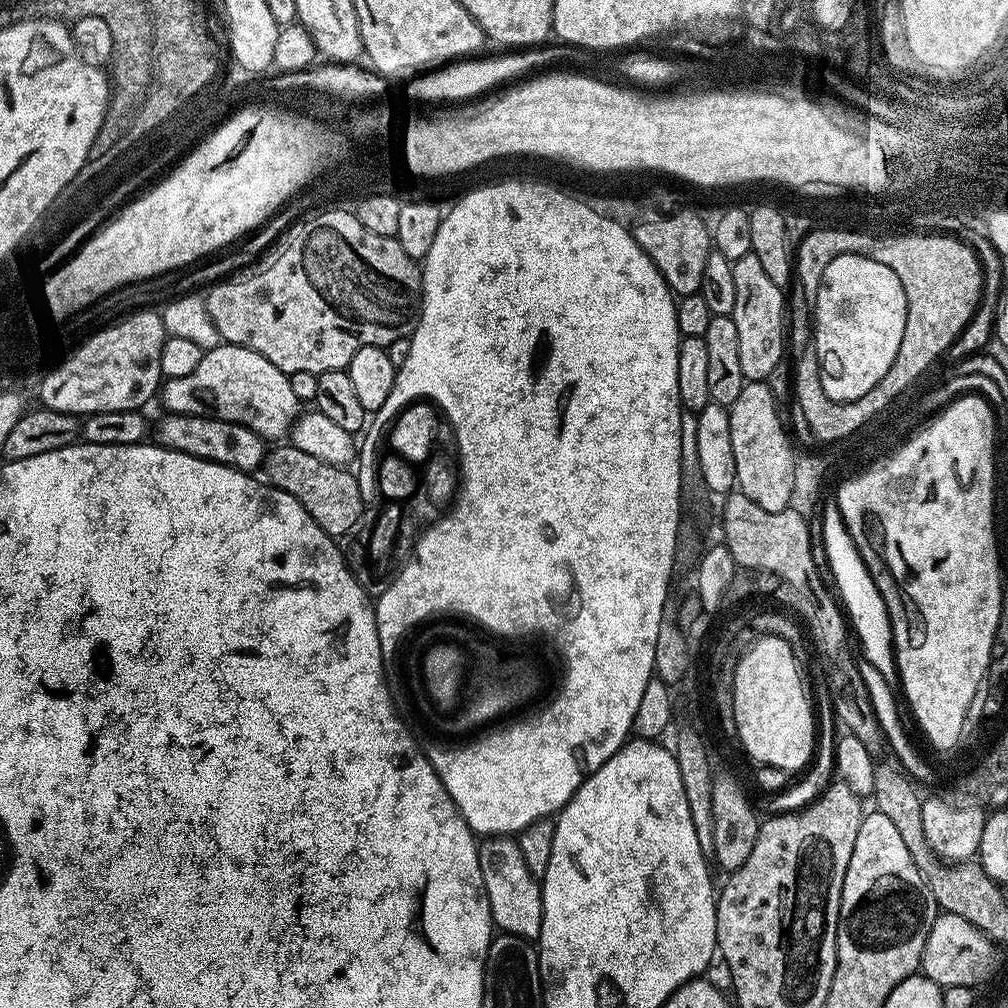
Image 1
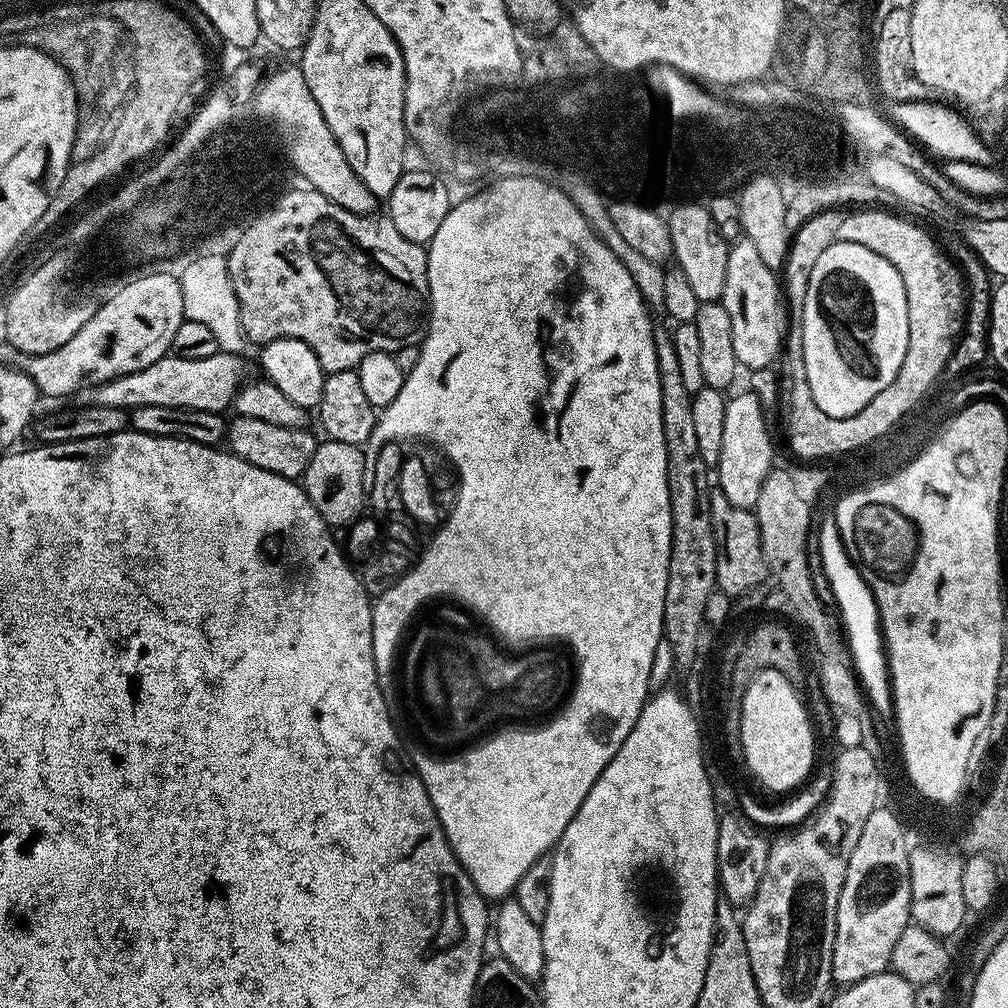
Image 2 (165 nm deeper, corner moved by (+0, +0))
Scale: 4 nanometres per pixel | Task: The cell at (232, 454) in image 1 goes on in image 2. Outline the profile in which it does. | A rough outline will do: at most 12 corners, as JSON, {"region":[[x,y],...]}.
{"region":[[239,414],[227,451],[299,481],[318,443],[307,427]]}

